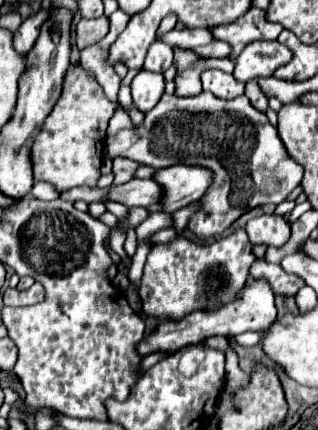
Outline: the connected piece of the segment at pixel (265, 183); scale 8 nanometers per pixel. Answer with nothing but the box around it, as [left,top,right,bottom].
[104,92,302,242]

